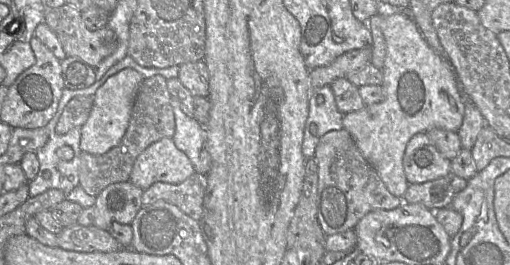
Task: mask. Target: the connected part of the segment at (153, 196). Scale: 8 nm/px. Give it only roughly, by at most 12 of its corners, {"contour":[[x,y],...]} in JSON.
{"contour":[[194,173],[179,184],[156,182],[142,205],[163,200],[199,222],[207,176]]}

